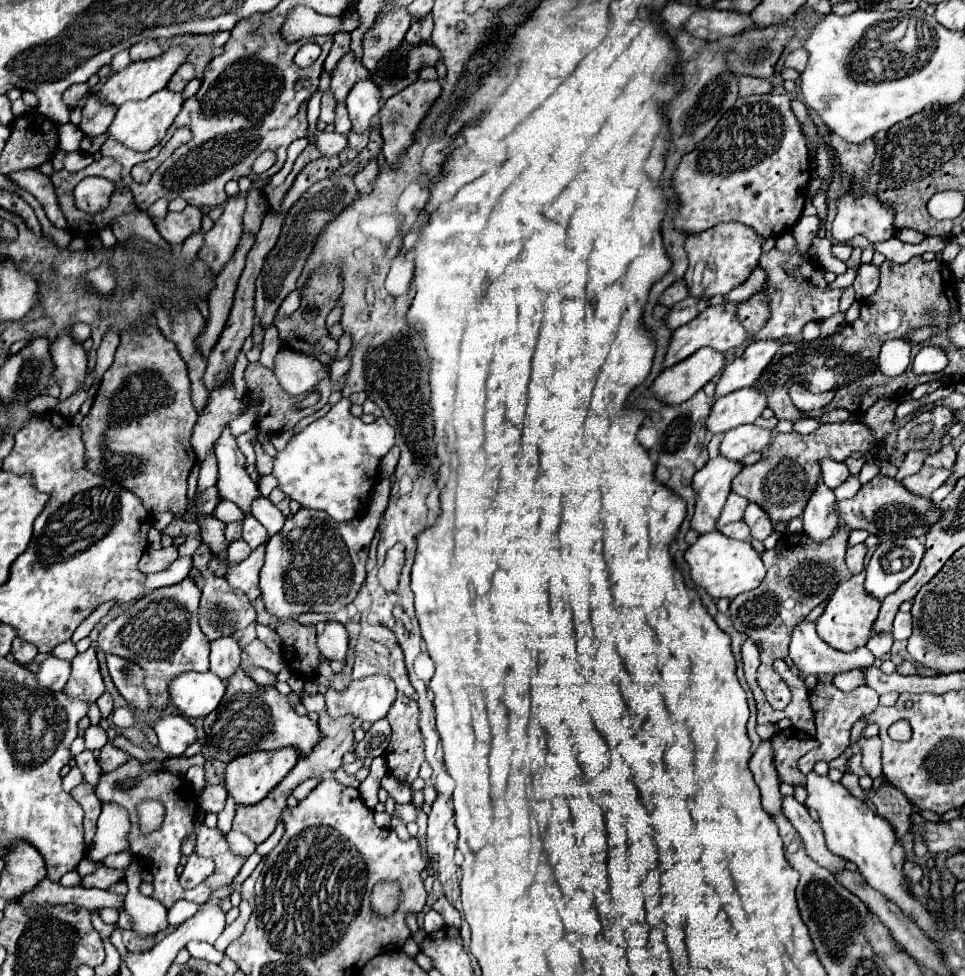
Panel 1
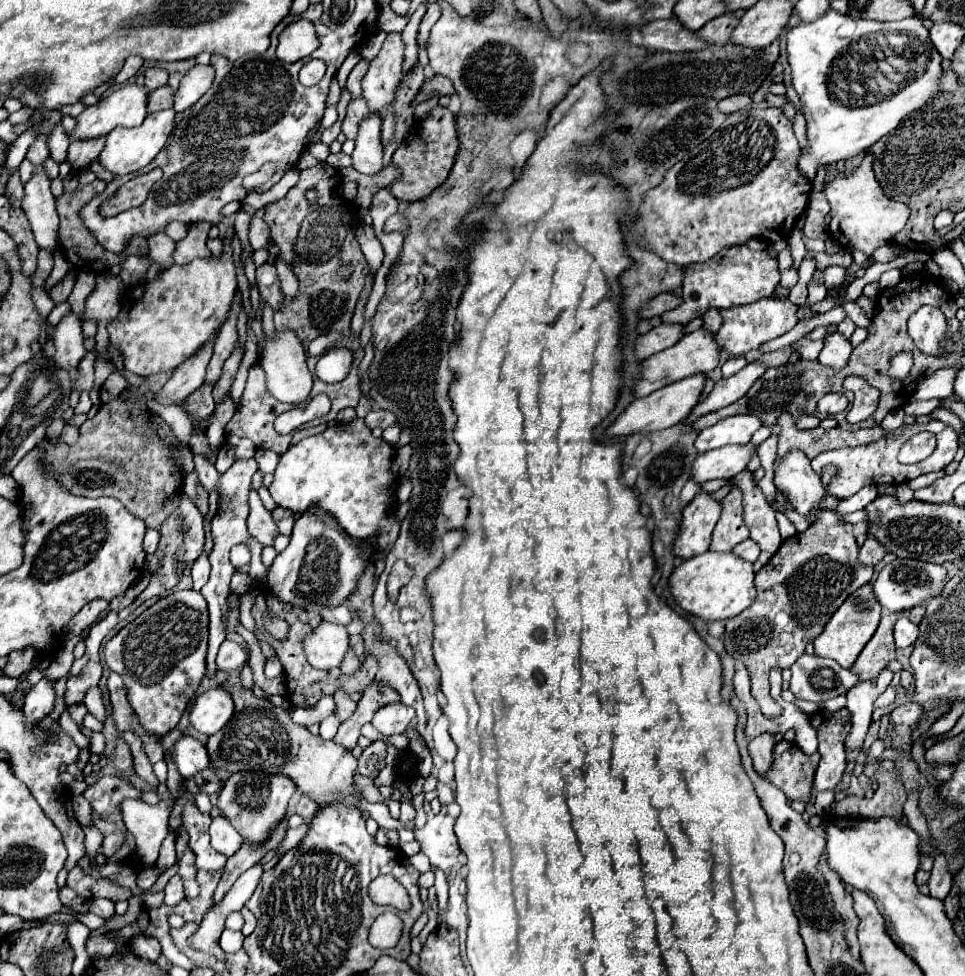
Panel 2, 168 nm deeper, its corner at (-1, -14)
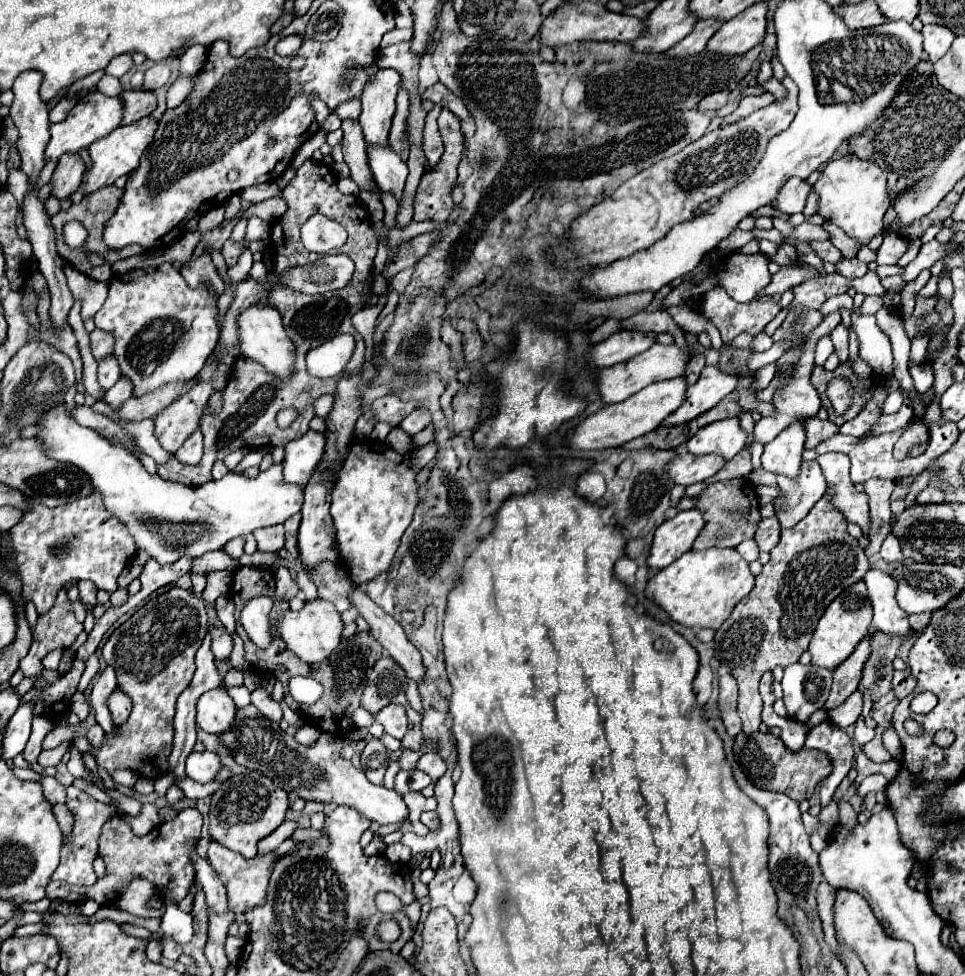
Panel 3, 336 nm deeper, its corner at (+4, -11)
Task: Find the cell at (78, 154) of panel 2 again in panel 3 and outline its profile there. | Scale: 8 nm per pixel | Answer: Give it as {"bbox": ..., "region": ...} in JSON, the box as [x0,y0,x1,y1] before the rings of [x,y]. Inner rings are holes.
{"bbox":[50,153,86,199],"region":[[[70,153],[70,155],[62,155],[58,159],[56,171],[50,179],[52,183],[52,195],[58,199],[70,197],[82,183],[82,175],[86,173],[86,167],[80,159],[78,153]]]}

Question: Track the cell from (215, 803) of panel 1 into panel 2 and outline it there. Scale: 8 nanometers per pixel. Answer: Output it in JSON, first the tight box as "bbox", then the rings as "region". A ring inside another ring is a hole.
{"bbox":[211,816,241,858],"region":[[[215,816],[211,822],[211,846],[227,858],[241,848],[239,832],[223,816]]]}

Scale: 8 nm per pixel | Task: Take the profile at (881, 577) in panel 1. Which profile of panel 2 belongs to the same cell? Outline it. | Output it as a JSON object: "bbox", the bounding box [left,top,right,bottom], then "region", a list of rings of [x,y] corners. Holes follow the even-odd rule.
{"bbox":[873,558,947,612],"region":[[[897,558],[895,562],[887,564],[881,570],[873,588],[875,588],[875,596],[877,596],[879,604],[885,610],[905,612],[905,610],[919,606],[921,602],[927,602],[927,600],[939,596],[943,592],[943,586],[945,586],[945,576],[947,576],[947,570],[943,566],[929,564],[929,562],[915,562],[909,558]]]}

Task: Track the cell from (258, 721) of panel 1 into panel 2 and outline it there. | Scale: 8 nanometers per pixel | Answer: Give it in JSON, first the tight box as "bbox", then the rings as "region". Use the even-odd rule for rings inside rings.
{"bbox":[207,678,361,806],"region":[[[231,678],[225,688],[235,700],[235,714],[223,730],[209,736],[207,740],[207,752],[215,770],[225,770],[231,774],[241,770],[283,774],[295,782],[301,794],[309,796],[319,806],[361,794],[353,780],[357,774],[357,760],[353,758],[351,750],[335,744],[333,740],[313,736],[307,728],[293,724],[291,716],[283,708],[279,708],[279,716],[273,714],[273,726],[269,726],[269,714],[265,710],[269,706],[269,700],[257,698],[251,690],[243,690],[239,678]]]}

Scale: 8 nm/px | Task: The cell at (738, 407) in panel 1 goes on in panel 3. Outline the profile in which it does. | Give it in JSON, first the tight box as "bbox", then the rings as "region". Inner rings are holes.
{"bbox":[688,417,748,459],"region":[[[738,417],[710,423],[688,441],[688,451],[694,455],[718,453],[726,459],[732,459],[748,443],[748,433],[740,427]]]}

